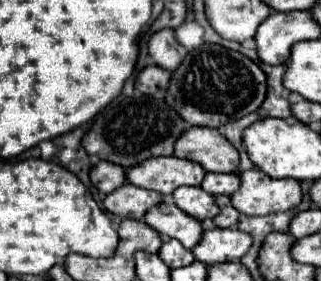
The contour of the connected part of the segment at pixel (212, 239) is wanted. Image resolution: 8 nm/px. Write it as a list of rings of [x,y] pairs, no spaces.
[[[209,229],[203,231],[201,241],[193,247],[195,259],[205,265],[221,261],[239,261],[251,247],[251,235],[239,229]]]

